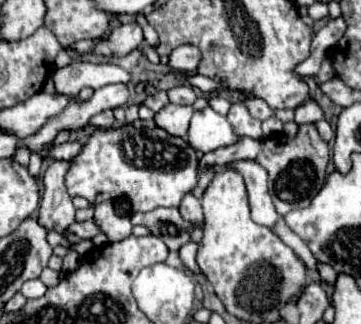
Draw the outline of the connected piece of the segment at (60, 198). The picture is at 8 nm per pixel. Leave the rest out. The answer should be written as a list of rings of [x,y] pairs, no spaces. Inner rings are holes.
[[[71,159],[53,161],[43,175],[43,199],[39,205],[39,223],[51,231],[63,233],[75,221],[75,207],[65,187],[65,175]]]

